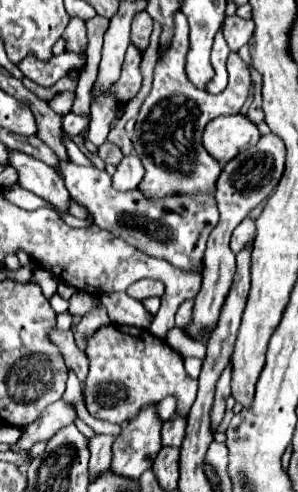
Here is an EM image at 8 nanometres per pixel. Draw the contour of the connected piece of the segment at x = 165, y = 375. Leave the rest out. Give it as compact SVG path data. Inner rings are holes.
M104 325L86 339L84 353L90 359L90 371L84 381L84 403L90 415L110 423L122 423L132 419L146 403L158 403L168 395L178 397L176 413L188 415L196 399L198 381L186 375L182 357L150 331L140 331L140 327ZM100 393L106 399L104 403L98 401Z

